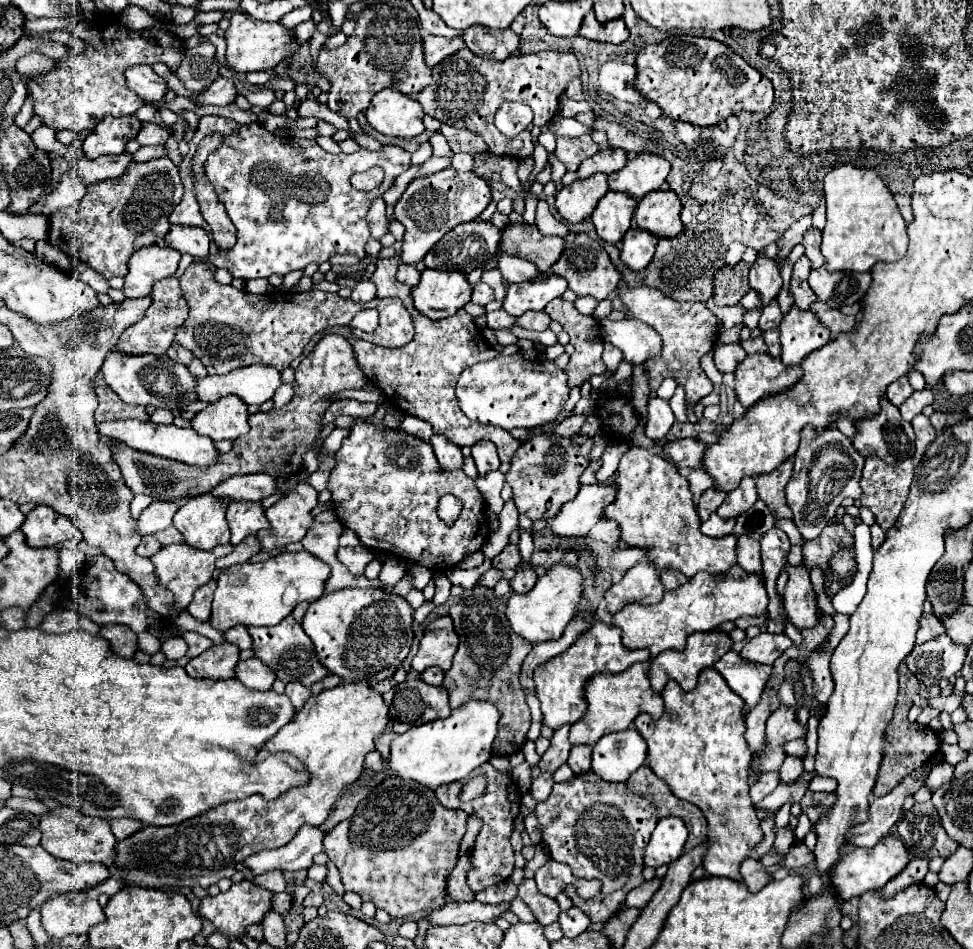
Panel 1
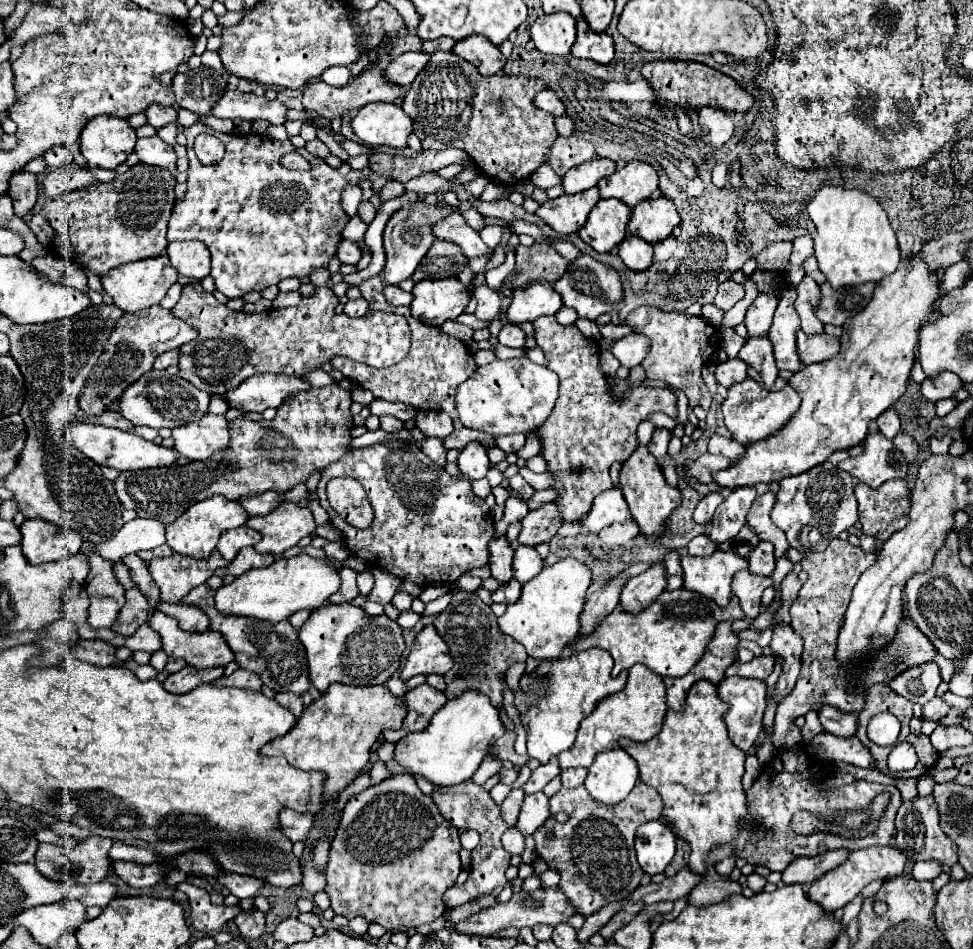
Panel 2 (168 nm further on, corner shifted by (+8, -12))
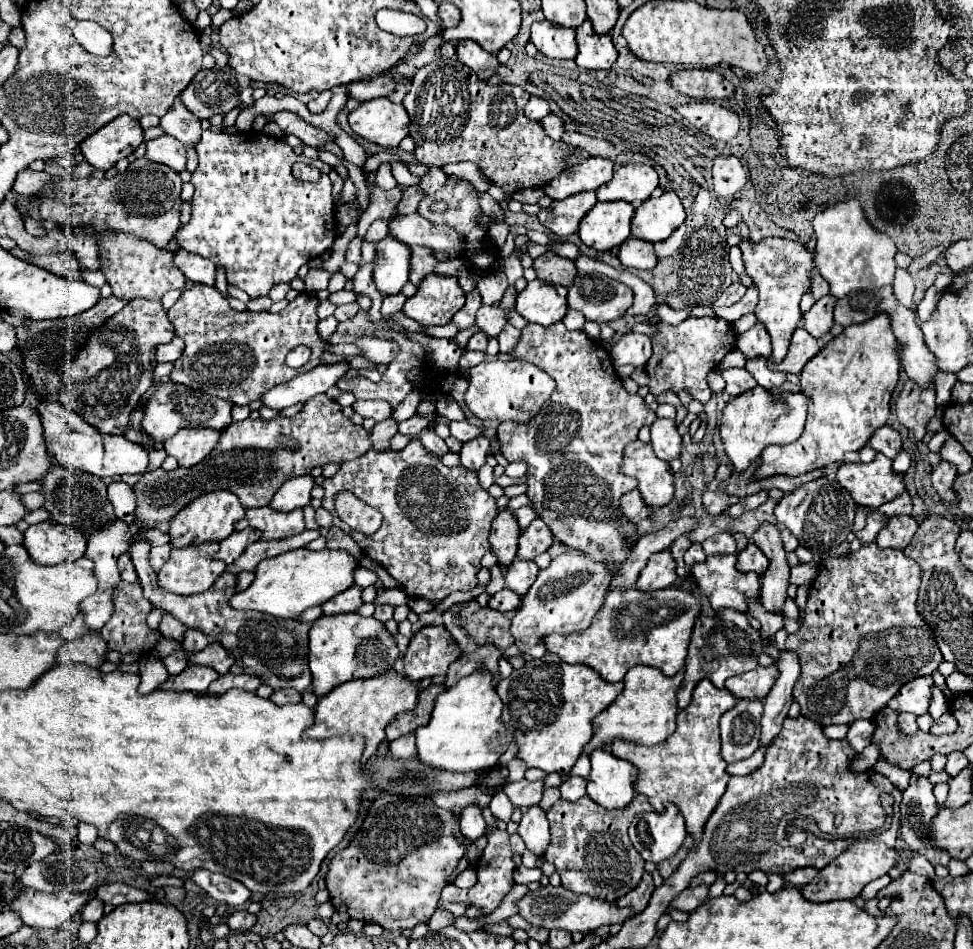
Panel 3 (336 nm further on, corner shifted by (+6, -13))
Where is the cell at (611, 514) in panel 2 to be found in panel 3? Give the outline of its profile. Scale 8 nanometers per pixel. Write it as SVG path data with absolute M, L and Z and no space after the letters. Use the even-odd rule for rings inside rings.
M638 489L626 493L626 497L622 497L622 511L626 513L626 517L630 521L634 521L636 525L642 521L642 519L648 519L652 515L652 509L644 503L642 495Z

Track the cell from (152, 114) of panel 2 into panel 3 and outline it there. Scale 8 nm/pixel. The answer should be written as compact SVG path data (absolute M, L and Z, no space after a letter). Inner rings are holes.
M178 99L176 105L170 107L170 111L160 119L160 127L176 137L180 143L184 145L190 145L190 147L196 147L196 143L200 141L200 135L202 135L202 127L200 127L200 119L194 117L186 107L184 103Z

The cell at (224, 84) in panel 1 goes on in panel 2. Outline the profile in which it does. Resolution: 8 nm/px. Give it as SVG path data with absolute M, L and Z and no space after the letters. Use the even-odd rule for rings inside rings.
M226 90L224 96L214 104L212 116L216 118L242 118L242 120L258 120L264 118L270 124L284 124L286 106L278 100L268 100L266 96L258 98L254 94L242 94L238 90Z

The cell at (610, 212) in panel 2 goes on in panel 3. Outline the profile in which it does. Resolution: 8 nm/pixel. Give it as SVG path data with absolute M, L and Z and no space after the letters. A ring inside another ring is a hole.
M626 201L596 203L580 221L578 235L584 245L594 247L596 251L610 251L630 237L632 215L634 207Z

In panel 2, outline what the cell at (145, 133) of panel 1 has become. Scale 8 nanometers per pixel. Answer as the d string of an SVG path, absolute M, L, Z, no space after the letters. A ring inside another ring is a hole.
M158 136L152 138L138 138L134 152L144 164L154 164L166 170L176 170L176 152L172 146L162 142Z

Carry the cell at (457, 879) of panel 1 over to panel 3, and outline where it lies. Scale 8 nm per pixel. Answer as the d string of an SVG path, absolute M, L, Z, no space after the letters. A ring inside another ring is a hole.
M466 867L454 881L454 885L458 887L472 887L476 883L476 869L474 867Z

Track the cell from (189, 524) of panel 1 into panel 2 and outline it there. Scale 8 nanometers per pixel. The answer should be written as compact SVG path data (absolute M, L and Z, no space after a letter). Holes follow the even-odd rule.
M214 496L214 498L206 498L202 502L196 502L178 520L168 524L166 526L166 540L174 552L178 552L182 556L196 558L196 560L204 560L212 554L212 550L216 548L218 538L224 530L240 528L246 522L248 522L248 514L244 510L240 510L238 502L224 500L222 496Z

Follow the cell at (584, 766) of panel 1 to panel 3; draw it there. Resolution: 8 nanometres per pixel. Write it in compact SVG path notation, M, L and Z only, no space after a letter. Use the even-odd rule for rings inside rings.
M568 777L566 783L560 787L564 801L578 801L586 795L586 779L582 777Z

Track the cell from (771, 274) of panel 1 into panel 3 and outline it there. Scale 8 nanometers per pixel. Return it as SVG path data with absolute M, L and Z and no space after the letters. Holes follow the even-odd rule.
M756 323L752 329L748 329L746 333L738 335L738 339L736 339L736 349L742 351L742 355L744 355L746 359L770 357L770 353L772 353L770 335L766 333L766 329L762 329L762 323Z

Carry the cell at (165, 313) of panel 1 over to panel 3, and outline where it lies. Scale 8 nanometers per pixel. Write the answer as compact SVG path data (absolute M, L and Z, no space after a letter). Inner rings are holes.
M132 299L122 311L92 331L72 361L62 367L62 379L70 385L60 393L60 403L80 415L100 433L124 435L130 429L130 415L142 395L154 383L156 347L174 339L174 327L160 301Z

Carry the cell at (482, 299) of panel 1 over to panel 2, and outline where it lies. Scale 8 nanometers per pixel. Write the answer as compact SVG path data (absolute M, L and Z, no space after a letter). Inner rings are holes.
M476 286L472 296L478 302L476 312L474 312L476 318L480 318L480 320L496 318L496 314L500 312L500 296L494 290L490 290L488 286Z

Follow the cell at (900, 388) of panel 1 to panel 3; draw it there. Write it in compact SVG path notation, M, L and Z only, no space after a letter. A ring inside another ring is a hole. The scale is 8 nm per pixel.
M884 425L882 429L878 429L878 433L874 433L874 437L870 439L870 445L878 451L884 453L888 459L896 459L896 455L902 451L902 439L900 433L888 425Z

